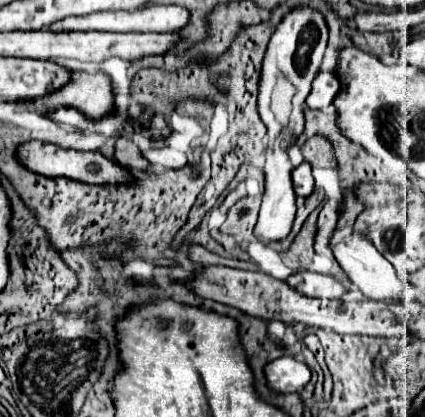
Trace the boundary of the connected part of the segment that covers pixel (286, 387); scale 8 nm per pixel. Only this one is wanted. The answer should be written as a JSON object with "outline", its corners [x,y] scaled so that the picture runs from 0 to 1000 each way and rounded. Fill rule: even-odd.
{"outline":[[[659,856],[640,871],[626,875],[626,909],[631,923],[645,938],[659,942],[692,942],[720,928],[720,918],[729,914],[729,885],[715,866],[701,866],[692,856]]]}

